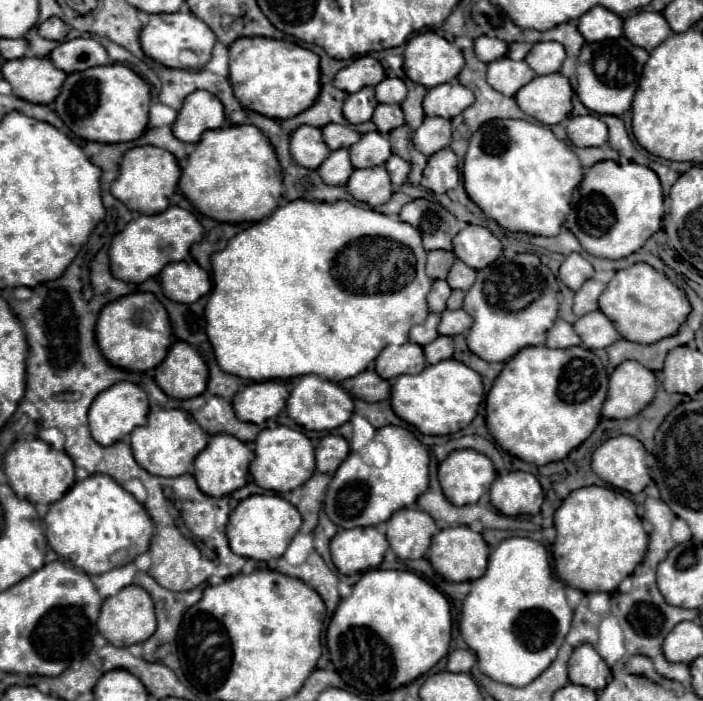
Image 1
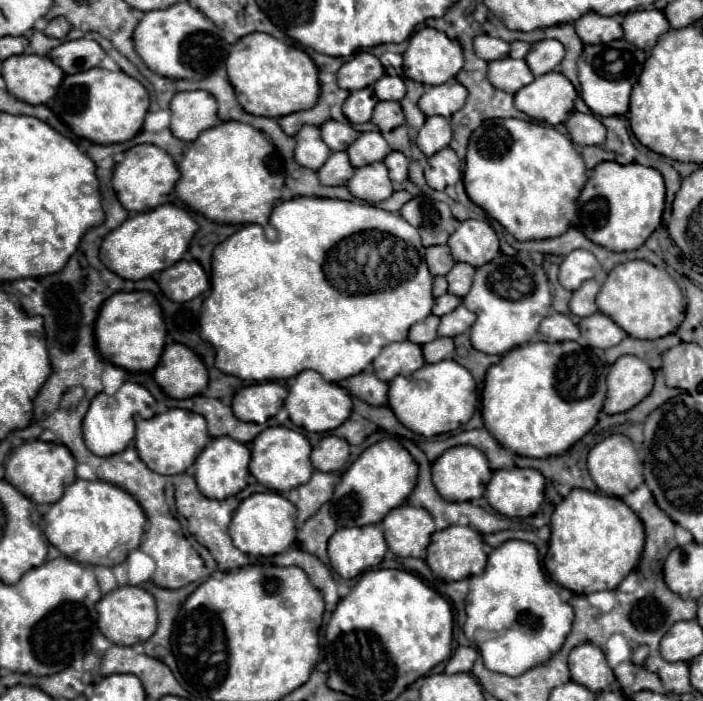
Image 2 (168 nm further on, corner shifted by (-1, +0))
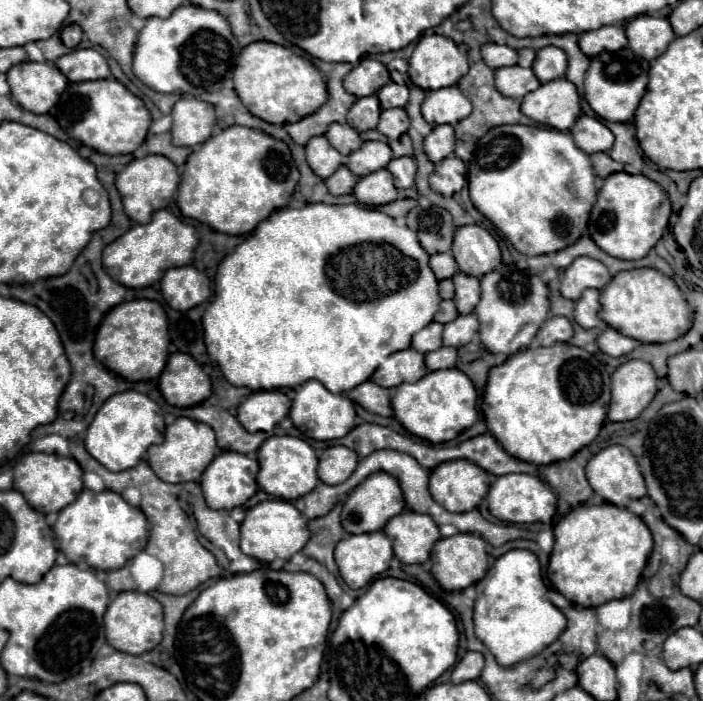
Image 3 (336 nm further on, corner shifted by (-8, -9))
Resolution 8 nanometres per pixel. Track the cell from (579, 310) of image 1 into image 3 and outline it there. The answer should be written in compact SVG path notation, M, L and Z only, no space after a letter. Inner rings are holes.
M586 289L582 293L582 297L576 301L576 309L574 309L574 321L584 327L584 329L592 329L592 327L600 327L602 321L598 317L600 311L600 291L598 289Z

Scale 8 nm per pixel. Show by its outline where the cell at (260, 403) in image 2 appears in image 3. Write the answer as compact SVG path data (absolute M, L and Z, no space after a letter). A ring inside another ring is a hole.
M254 391L238 405L238 421L250 433L270 433L290 411L292 401L282 391Z

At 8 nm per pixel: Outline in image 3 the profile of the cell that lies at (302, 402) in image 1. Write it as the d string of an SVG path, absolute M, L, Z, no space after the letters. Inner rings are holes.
M306 381L304 385L300 385L290 407L290 419L294 427L298 427L306 437L318 441L344 437L354 427L354 417L356 417L354 403L348 401L348 397L344 395L330 393L320 381Z

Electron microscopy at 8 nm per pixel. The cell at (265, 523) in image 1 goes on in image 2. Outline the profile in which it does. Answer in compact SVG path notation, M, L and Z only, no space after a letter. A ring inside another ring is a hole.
M263 492L251 494L245 498L233 514L229 534L233 544L251 556L275 556L285 552L295 542L295 520L297 508L277 492Z

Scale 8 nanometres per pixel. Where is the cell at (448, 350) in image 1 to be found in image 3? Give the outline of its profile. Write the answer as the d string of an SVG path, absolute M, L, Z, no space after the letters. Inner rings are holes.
M440 347L440 349L432 351L432 353L426 353L424 359L426 359L428 371L438 371L438 369L454 367L458 355L456 355L456 349L452 349L452 347Z

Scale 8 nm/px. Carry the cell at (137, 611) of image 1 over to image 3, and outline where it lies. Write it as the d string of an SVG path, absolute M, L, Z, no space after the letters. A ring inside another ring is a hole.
M140 591L118 593L118 597L108 605L104 613L104 627L106 627L108 645L130 655L142 655L146 651L152 651L162 641L162 631L164 631L162 605L148 593Z

